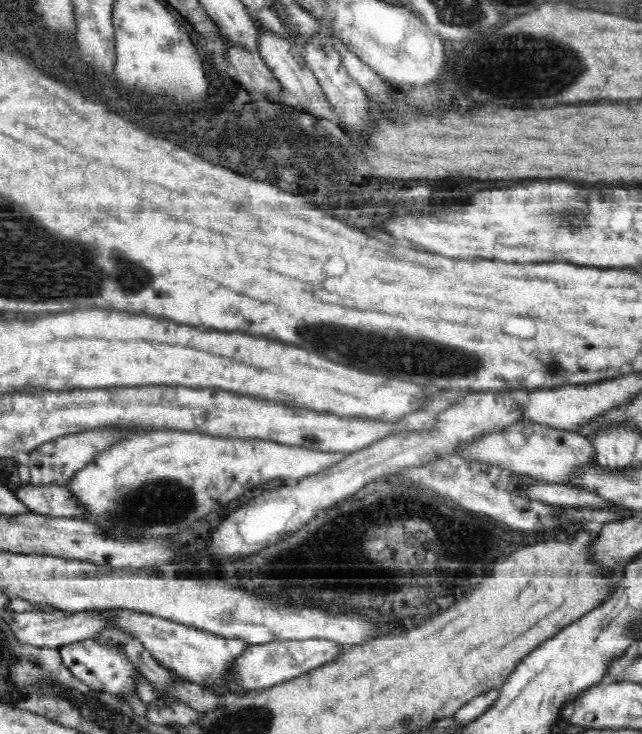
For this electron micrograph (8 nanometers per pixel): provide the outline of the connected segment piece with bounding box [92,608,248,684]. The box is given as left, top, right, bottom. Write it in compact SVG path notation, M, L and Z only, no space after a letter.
M109 608L109 609L102 609L102 610L93 610L92 611L103 611L105 614L107 614L107 620L109 620L109 626L111 626L112 629L118 629L122 632L125 632L125 634L131 634L133 638L136 638L139 640L139 642L142 643L142 646L150 652L150 654L159 662L160 666L163 666L166 669L174 670L178 676L181 676L184 680L188 680L191 683L196 682L196 684L210 684L210 683L216 683L216 684L227 684L227 676L231 673L231 662L234 660L237 656L240 656L241 652L244 652L244 649L248 646L246 643L241 642L239 639L232 639L232 638L224 638L223 636L218 635L212 635L211 632L201 631L198 628L189 627L184 624L173 622L172 620L164 619L158 616L149 615L148 613L141 613L138 611L128 610L128 609L119 609L119 608Z

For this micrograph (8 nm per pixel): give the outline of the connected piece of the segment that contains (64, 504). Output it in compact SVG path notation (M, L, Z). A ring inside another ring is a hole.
M27 484L18 487L16 498L35 514L54 518L84 518L85 510L66 486Z

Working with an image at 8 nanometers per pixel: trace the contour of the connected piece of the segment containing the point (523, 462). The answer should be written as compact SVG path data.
M524 419L508 429L484 436L474 443L463 443L454 454L459 454L463 460L469 460L469 462L484 462L488 465L500 466L516 474L533 476L540 483L568 486L572 486L572 473L595 464L595 448L593 448L591 440L580 437L577 432L552 430L546 425L528 422Z

